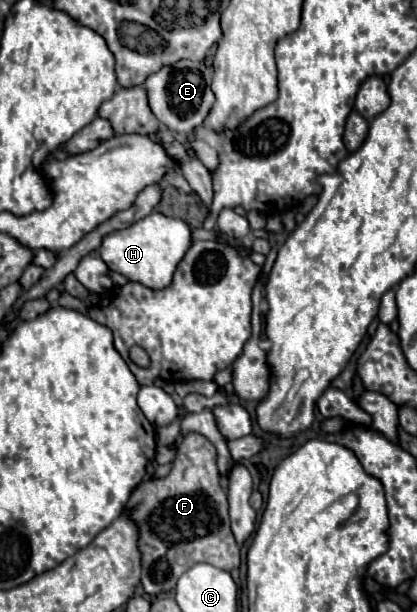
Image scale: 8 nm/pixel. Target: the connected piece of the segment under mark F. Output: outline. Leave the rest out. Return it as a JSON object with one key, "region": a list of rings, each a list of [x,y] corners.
{"region":[[[189,432],[179,446],[171,472],[165,478],[153,478],[143,482],[125,504],[125,512],[135,522],[139,532],[137,546],[141,552],[141,586],[149,596],[171,592],[177,584],[177,578],[197,562],[207,562],[227,572],[239,568],[239,544],[231,532],[227,496],[219,484],[219,470],[215,458],[215,446],[205,436]]]}

